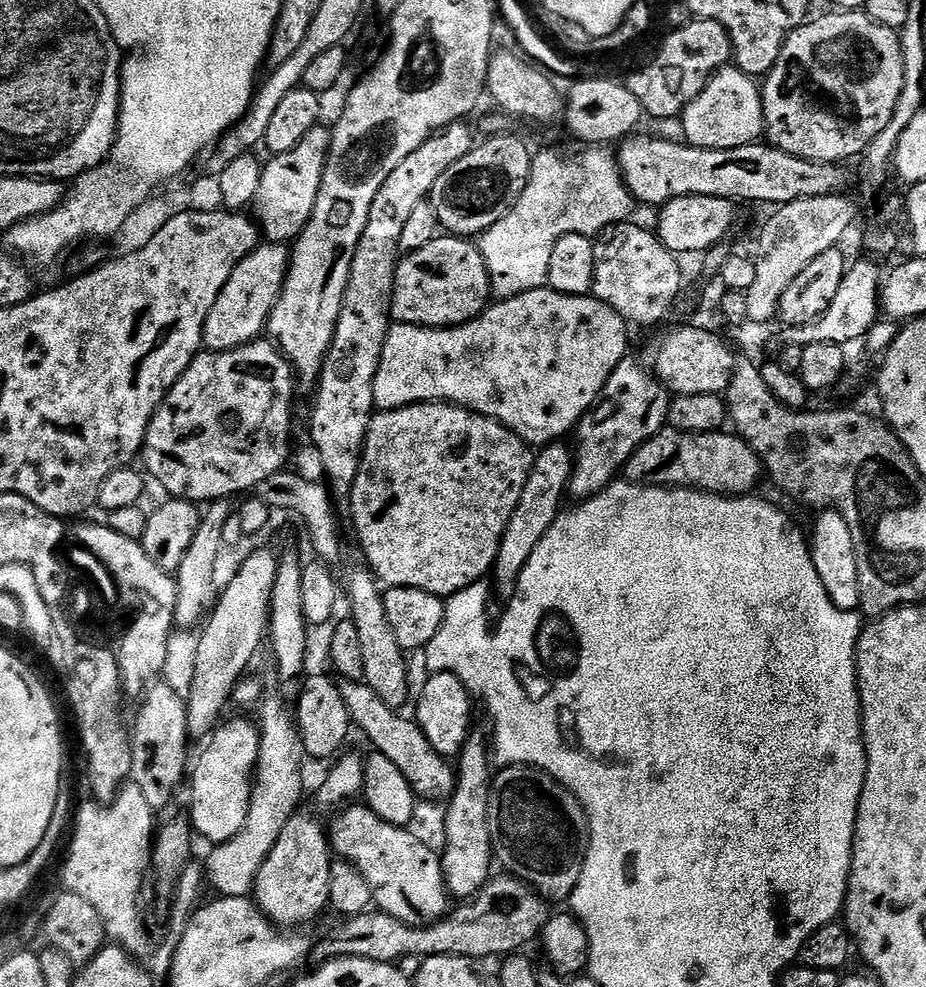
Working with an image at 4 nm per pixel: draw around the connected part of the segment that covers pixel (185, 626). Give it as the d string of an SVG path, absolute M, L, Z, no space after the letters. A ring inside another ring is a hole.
M225 498L222 500L211 501L209 508L203 511L200 519L200 526L196 531L193 542L190 544L190 550L182 560L182 565L175 573L176 578L176 600L175 600L175 618L173 623L182 630L190 630L197 627L205 617L206 611L211 607L213 600L218 594L218 585L216 582L215 564L217 554L223 547L224 539L222 533L226 522L234 514L233 501Z

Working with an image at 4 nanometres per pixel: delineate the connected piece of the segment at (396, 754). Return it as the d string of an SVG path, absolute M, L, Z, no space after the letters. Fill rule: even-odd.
M353 678L351 680L340 680L340 693L346 702L348 717L351 718L353 725L361 732L365 738L373 745L375 751L386 754L398 770L402 770L406 782L414 789L417 797L424 800L447 801L456 790L456 770L455 767L445 757L430 746L426 734L421 730L415 719L403 716L404 712L391 708L386 701L378 696L366 684L363 679Z

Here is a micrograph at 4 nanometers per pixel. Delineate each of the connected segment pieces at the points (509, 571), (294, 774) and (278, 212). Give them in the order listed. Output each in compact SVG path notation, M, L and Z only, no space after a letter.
M553 442L541 447L535 453L530 470L530 478L526 478L526 486L522 486L522 498L518 498L518 506L514 506L514 514L510 514L510 522L506 526L506 534L502 534L500 549L496 555L496 563L492 566L491 579L496 579L494 592L504 602L511 600L516 593L516 581L519 580L526 562L530 562L530 554L534 554L534 546L546 538L546 530L554 526L562 509L565 507L564 496L569 495L568 483L572 477L574 452L564 442Z
M265 691L258 708L260 745L246 826L242 826L237 836L227 840L225 844L215 845L208 856L206 880L217 888L220 896L248 896L255 889L262 862L266 862L270 850L274 850L274 842L278 842L288 819L299 809L296 807L304 792L300 771L304 768L306 753L300 737L300 725L284 703L285 697L279 691Z
M318 126L310 130L310 134L306 134L294 150L272 156L270 162L264 164L262 186L254 205L254 219L267 243L291 245L302 234L320 201L324 173L328 171L331 155L332 133L327 127Z

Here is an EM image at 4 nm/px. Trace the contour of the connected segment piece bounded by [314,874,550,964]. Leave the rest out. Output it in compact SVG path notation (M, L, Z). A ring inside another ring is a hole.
M507 874L493 875L470 902L459 906L457 912L449 911L444 919L433 924L407 924L379 910L341 919L340 925L321 944L319 941L315 945L315 959L327 962L342 956L363 956L365 960L392 964L407 956L461 956L477 962L487 961L487 956L507 958L519 953L523 944L531 940L533 943L550 915L549 901L517 876Z

